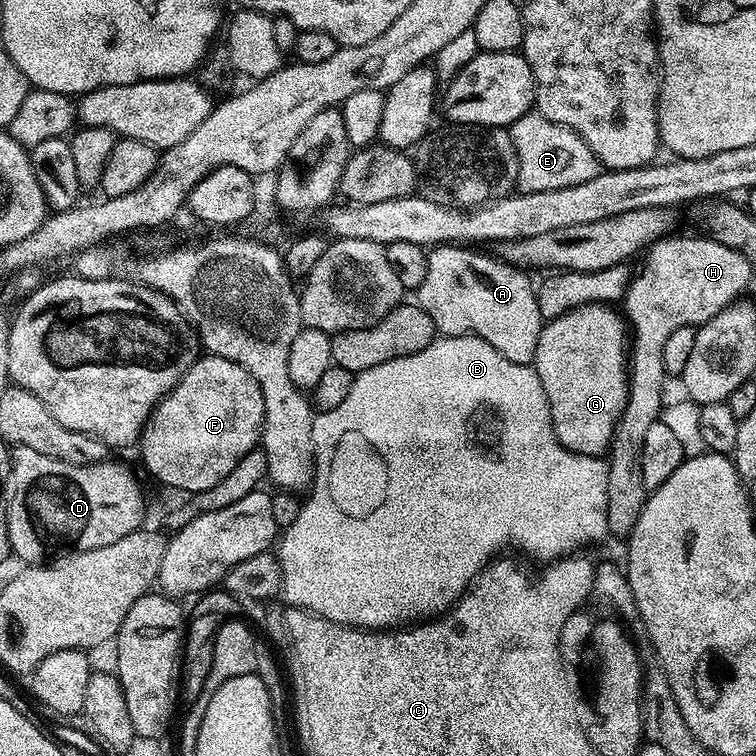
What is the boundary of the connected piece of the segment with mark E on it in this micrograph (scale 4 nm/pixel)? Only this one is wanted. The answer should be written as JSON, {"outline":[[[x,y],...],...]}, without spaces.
{"outline":[[[529,114],[518,118],[510,125],[510,131],[520,163],[516,179],[519,191],[541,192],[578,186],[578,182],[586,182],[601,171],[600,161],[574,129],[550,122],[545,116]]]}

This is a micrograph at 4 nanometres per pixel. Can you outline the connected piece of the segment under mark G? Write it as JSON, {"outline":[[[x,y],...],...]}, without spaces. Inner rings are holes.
{"outline":[[[607,303],[584,304],[561,316],[554,317],[541,327],[534,367],[546,390],[554,434],[564,448],[583,456],[603,457],[611,449],[612,436],[628,402],[630,385],[630,332],[624,329],[626,320],[616,308]]]}

